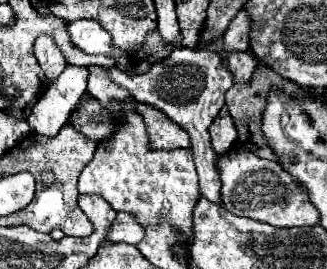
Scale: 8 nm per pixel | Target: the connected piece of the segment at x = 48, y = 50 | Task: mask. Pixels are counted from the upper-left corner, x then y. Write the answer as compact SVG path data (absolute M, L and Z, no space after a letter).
M40 35L34 43L34 55L48 79L56 79L64 69L64 55L50 35Z

